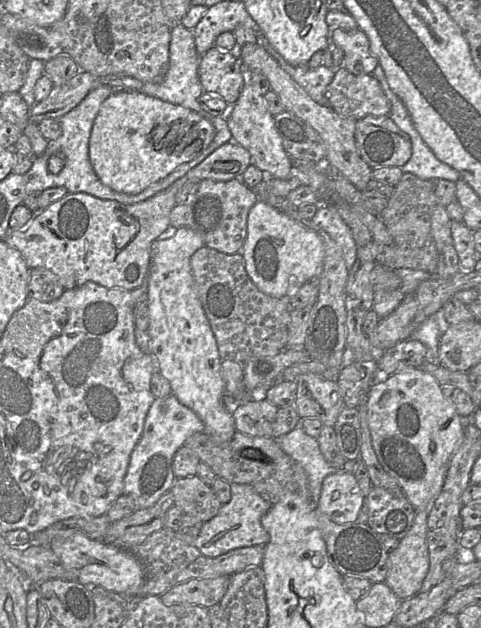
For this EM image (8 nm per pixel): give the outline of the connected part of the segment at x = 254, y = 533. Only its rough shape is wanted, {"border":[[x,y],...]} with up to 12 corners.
{"border":[[250,485],[203,523],[193,546],[207,557],[265,546],[272,504]]}

